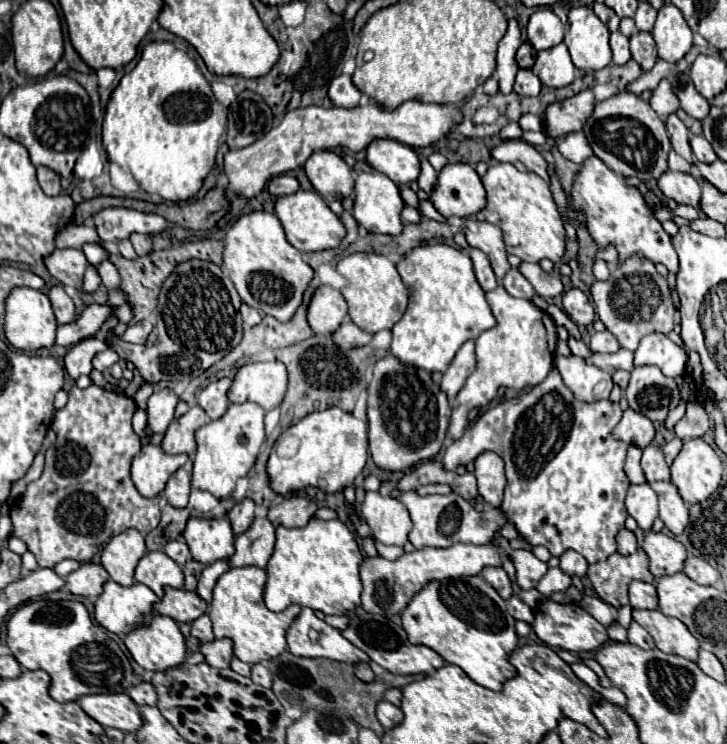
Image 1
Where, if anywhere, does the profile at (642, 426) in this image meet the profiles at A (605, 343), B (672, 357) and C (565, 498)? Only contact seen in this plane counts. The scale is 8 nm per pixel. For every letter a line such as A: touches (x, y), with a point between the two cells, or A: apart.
A: apart
B: apart
C: touches (614, 429)

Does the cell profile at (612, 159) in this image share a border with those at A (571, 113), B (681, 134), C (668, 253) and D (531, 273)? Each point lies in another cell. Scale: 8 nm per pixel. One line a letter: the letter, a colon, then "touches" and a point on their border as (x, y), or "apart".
A: touches (587, 116)
B: touches (667, 133)
C: touches (609, 166)
D: apart

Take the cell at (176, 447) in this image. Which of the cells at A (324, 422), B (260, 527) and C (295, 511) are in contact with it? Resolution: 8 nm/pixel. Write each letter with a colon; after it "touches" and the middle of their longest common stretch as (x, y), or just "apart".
A: apart
B: apart
C: apart

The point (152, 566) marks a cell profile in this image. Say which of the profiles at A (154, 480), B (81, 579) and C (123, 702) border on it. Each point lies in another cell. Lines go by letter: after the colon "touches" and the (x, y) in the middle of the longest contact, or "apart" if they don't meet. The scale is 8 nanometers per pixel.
A: apart
B: apart
C: apart

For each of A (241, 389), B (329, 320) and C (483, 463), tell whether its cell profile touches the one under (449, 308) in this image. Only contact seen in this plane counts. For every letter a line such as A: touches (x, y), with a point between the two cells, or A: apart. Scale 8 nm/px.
A: apart
B: apart
C: apart

